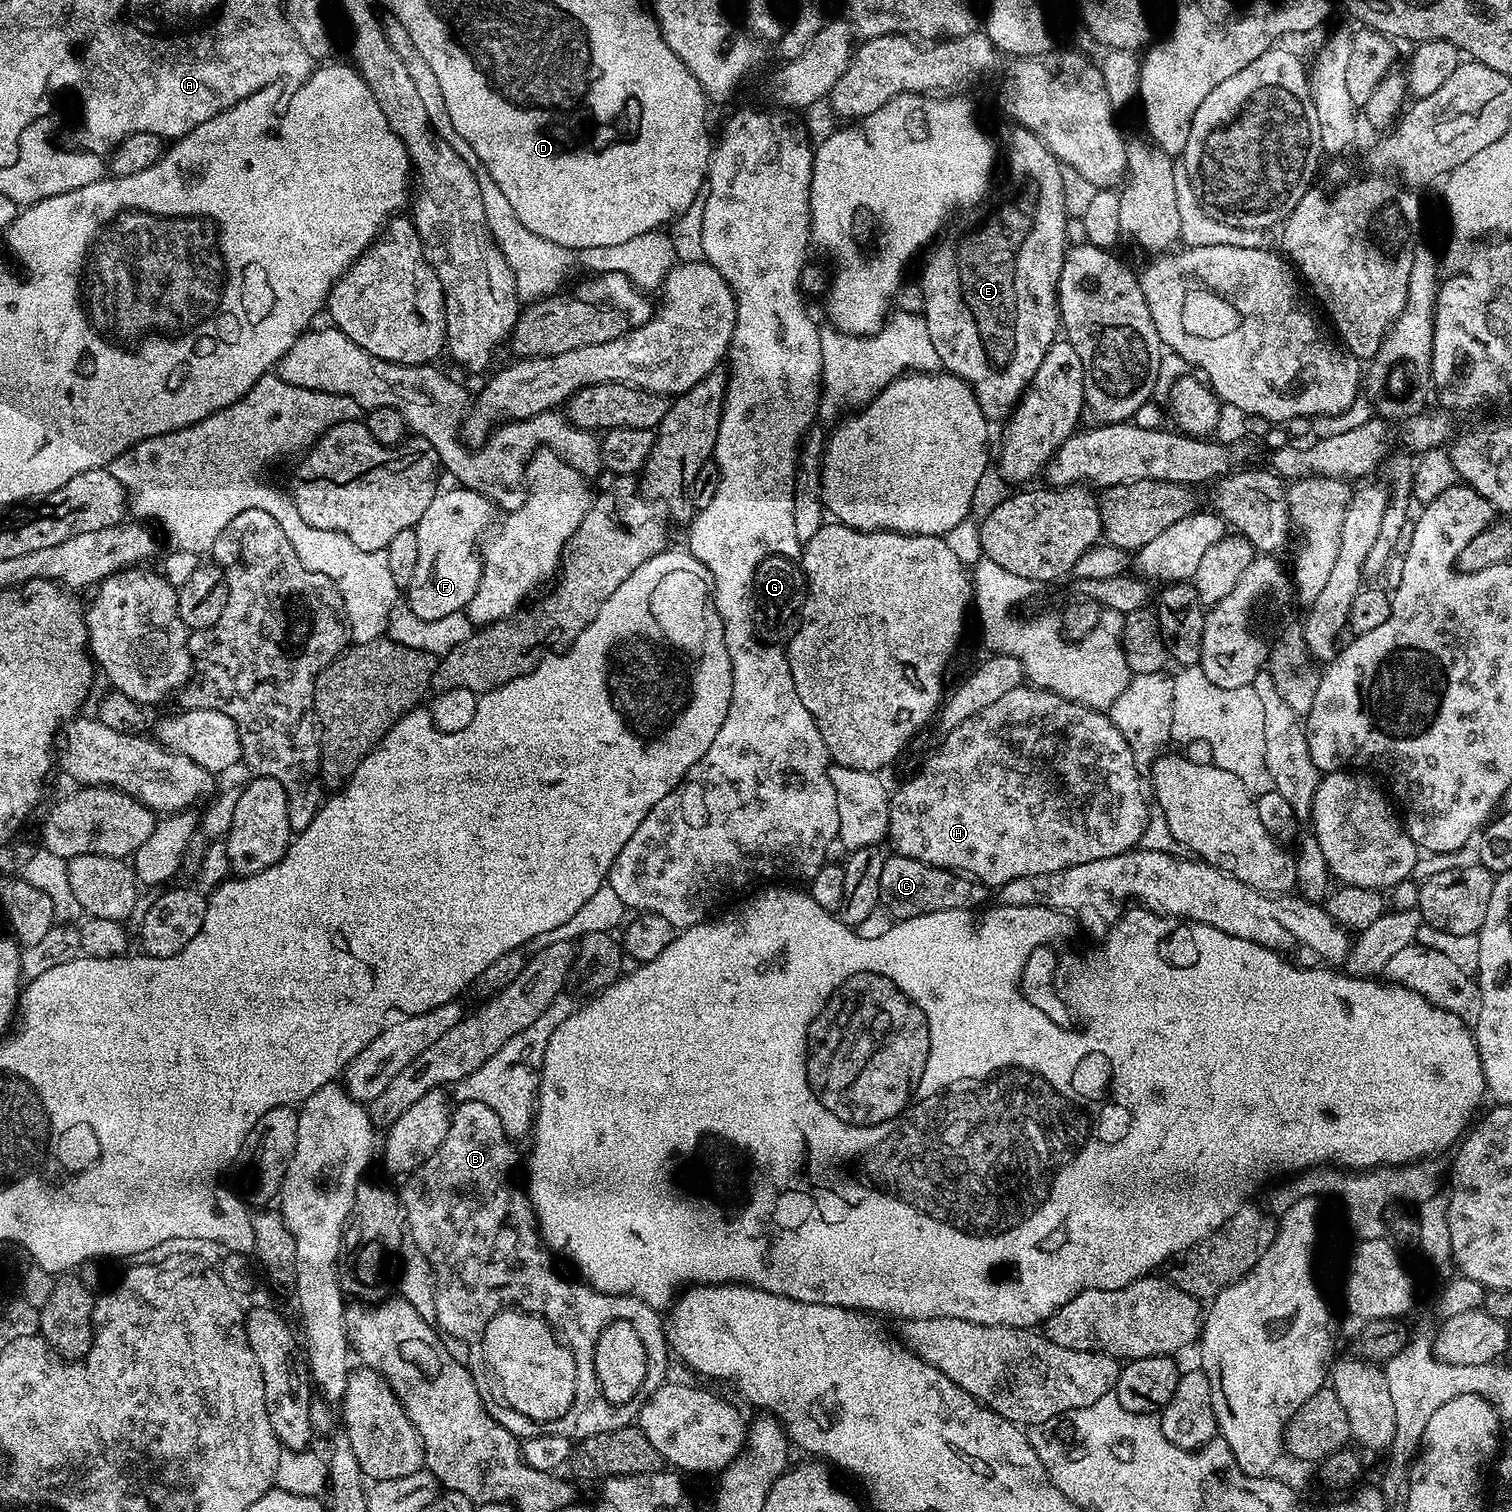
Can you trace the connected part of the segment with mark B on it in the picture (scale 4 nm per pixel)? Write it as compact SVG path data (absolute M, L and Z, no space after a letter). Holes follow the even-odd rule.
M462 1100L459 1101L453 1107L452 1110L452 1121L450 1122L450 1130L446 1130L446 1138L442 1138L442 1146L438 1146L438 1150L434 1150L434 1154L429 1156L427 1160L421 1163L420 1167L416 1169L415 1172L411 1173L403 1181L404 1184L404 1196L402 1192L402 1212L405 1217L407 1217L408 1226L408 1236L409 1239L413 1240L413 1244L419 1251L422 1251L426 1263L432 1268L432 1275L435 1279L435 1296L436 1296L436 1316L435 1323L438 1325L439 1331L441 1333L453 1336L456 1340L461 1340L464 1344L469 1344L470 1347L475 1348L472 1352L474 1359L478 1360L479 1364L471 1365L471 1372L473 1378L477 1381L483 1381L483 1376L486 1376L486 1368L483 1363L485 1359L484 1351L481 1348L481 1344L484 1341L484 1331L487 1328L487 1324L494 1318L494 1316L501 1309L505 1307L509 1302L507 1300L520 1300L528 1291L536 1292L536 1300L540 1304L544 1304L544 1311L542 1311L542 1316L544 1320L551 1325L553 1329L565 1332L568 1336L588 1336L592 1332L592 1327L596 1324L596 1316L605 1316L604 1320L611 1322L614 1320L628 1320L633 1324L634 1330L639 1334L642 1342L644 1343L645 1350L648 1357L648 1371L647 1371L647 1381L646 1388L648 1392L653 1392L658 1390L664 1385L664 1383L669 1379L668 1376L668 1356L670 1360L670 1345L668 1343L668 1338L666 1335L666 1324L662 1319L661 1313L657 1309L650 1307L646 1302L642 1302L637 1296L631 1294L613 1294L610 1292L597 1292L595 1288L590 1287L590 1285L581 1282L579 1279L567 1280L564 1276L559 1276L558 1273L552 1269L553 1257L550 1255L549 1249L545 1247L542 1243L542 1237L538 1231L537 1225L534 1223L534 1213L532 1211L532 1205L528 1203L528 1197L523 1191L520 1192L518 1189L512 1185L512 1180L508 1175L512 1172L512 1167L516 1164L516 1152L512 1149L513 1141L510 1139L507 1132L504 1131L502 1122L498 1118L498 1114L494 1114L494 1110L490 1110L490 1106L486 1106L482 1102L474 1102L473 1100ZM452 1220L468 1220L468 1244L459 1244L455 1240L456 1232L451 1228Z

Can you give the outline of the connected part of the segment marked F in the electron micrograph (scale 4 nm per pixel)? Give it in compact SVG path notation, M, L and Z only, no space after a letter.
M451 487L445 492L444 489L437 491L430 506L426 506L426 514L422 514L415 527L418 534L418 566L406 589L406 603L423 620L437 620L446 618L446 614L464 612L470 598L474 598L474 590L478 590L480 581L482 560L478 555L476 539L492 516L489 497L472 488Z

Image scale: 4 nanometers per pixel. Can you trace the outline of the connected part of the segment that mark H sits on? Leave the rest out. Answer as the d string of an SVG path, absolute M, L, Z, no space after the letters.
M1021 686L1002 694L998 702L986 706L978 714L966 718L956 728L947 733L948 736L936 748L936 753L921 766L900 789L891 793L890 822L887 839L899 855L914 858L918 862L926 862L935 868L947 868L950 872L958 872L992 890L999 890L1006 882L1014 882L1014 878L1026 878L1034 874L1050 874L1054 870L1066 870L1070 866L1082 866L1082 862L1094 862L1098 858L1114 858L1123 852L1133 851L1143 841L1144 831L1150 815L1150 800L1144 797L1146 784L1140 781L1141 765L1132 752L1128 740L1114 726L1111 715L1098 708L1088 708L1076 700L1050 692L1047 688Z

